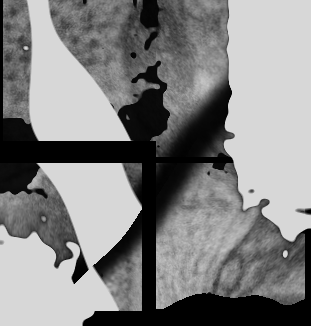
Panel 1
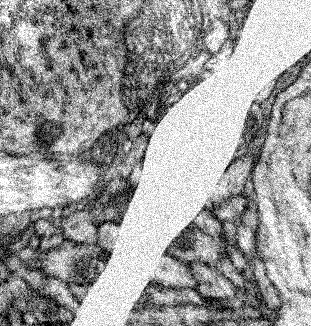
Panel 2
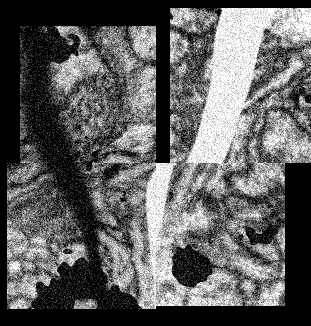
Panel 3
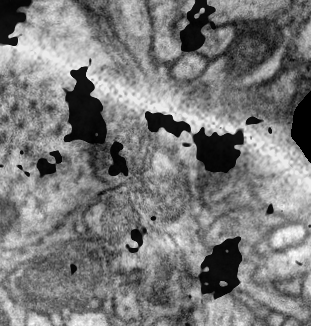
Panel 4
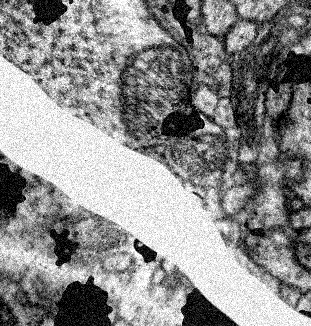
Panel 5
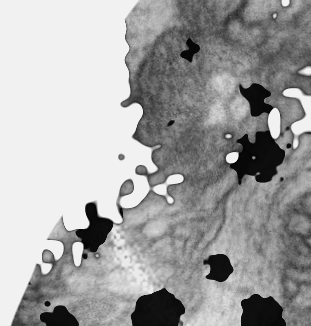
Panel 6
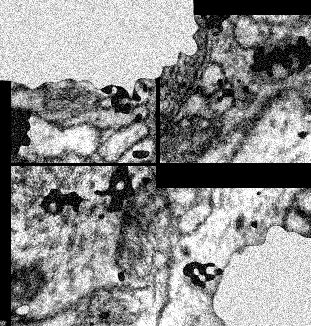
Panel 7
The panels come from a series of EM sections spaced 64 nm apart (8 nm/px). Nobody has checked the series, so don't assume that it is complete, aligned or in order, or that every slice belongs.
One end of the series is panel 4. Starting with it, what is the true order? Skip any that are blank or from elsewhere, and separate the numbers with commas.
4, 5, 3, 1, 7, 6, 2

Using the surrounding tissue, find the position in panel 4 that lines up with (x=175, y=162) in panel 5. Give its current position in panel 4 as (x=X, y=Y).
(x=139, y=206)

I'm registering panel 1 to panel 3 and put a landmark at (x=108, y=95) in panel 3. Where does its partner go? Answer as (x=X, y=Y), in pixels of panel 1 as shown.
(x=165, y=35)

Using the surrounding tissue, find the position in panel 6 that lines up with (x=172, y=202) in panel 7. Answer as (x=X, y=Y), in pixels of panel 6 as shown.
(x=200, y=220)

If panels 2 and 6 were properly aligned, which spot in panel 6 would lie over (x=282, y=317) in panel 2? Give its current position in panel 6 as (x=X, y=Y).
(x=204, y=310)

